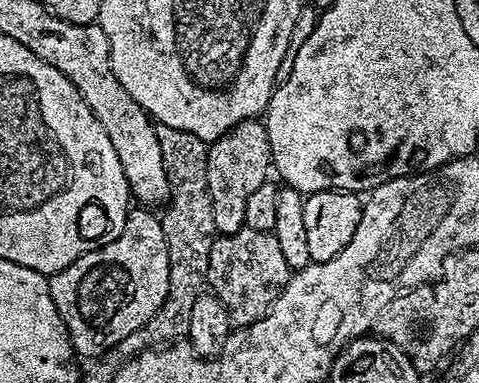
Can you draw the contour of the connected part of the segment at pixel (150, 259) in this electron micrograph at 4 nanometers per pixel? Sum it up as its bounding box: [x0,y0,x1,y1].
[48,206,170,358]

